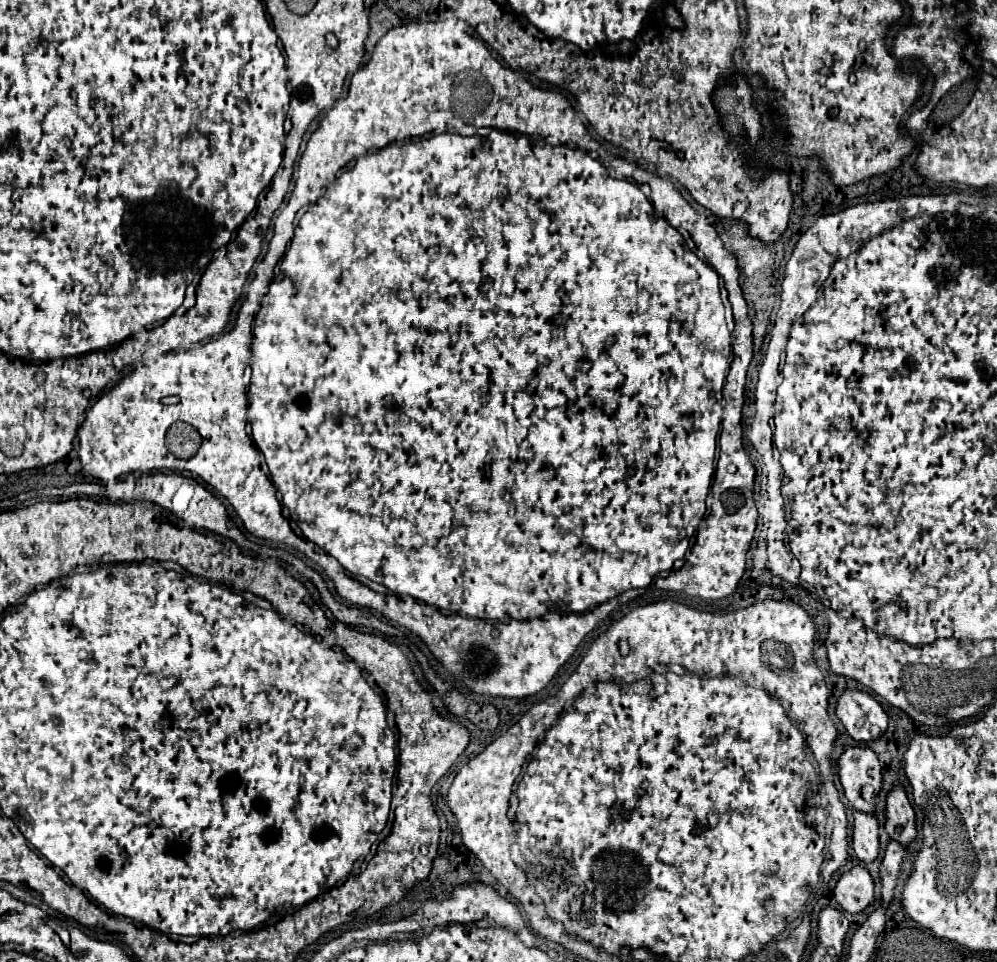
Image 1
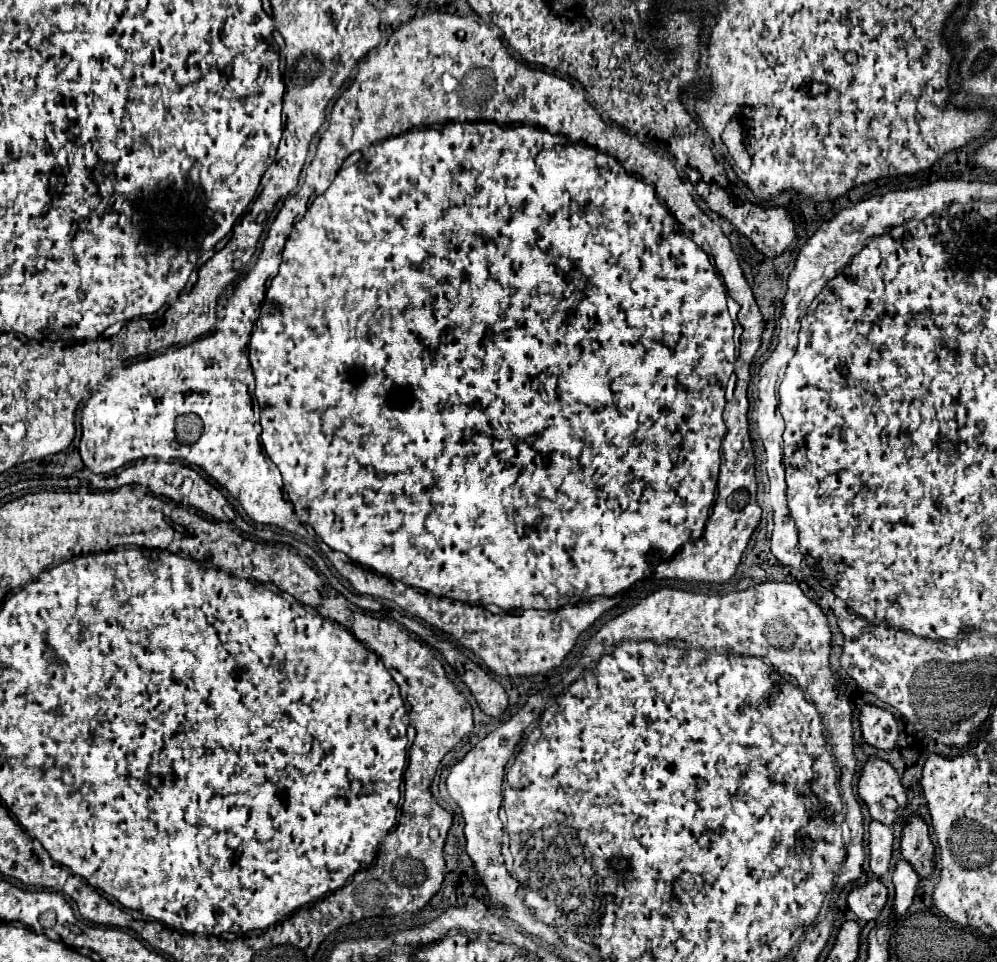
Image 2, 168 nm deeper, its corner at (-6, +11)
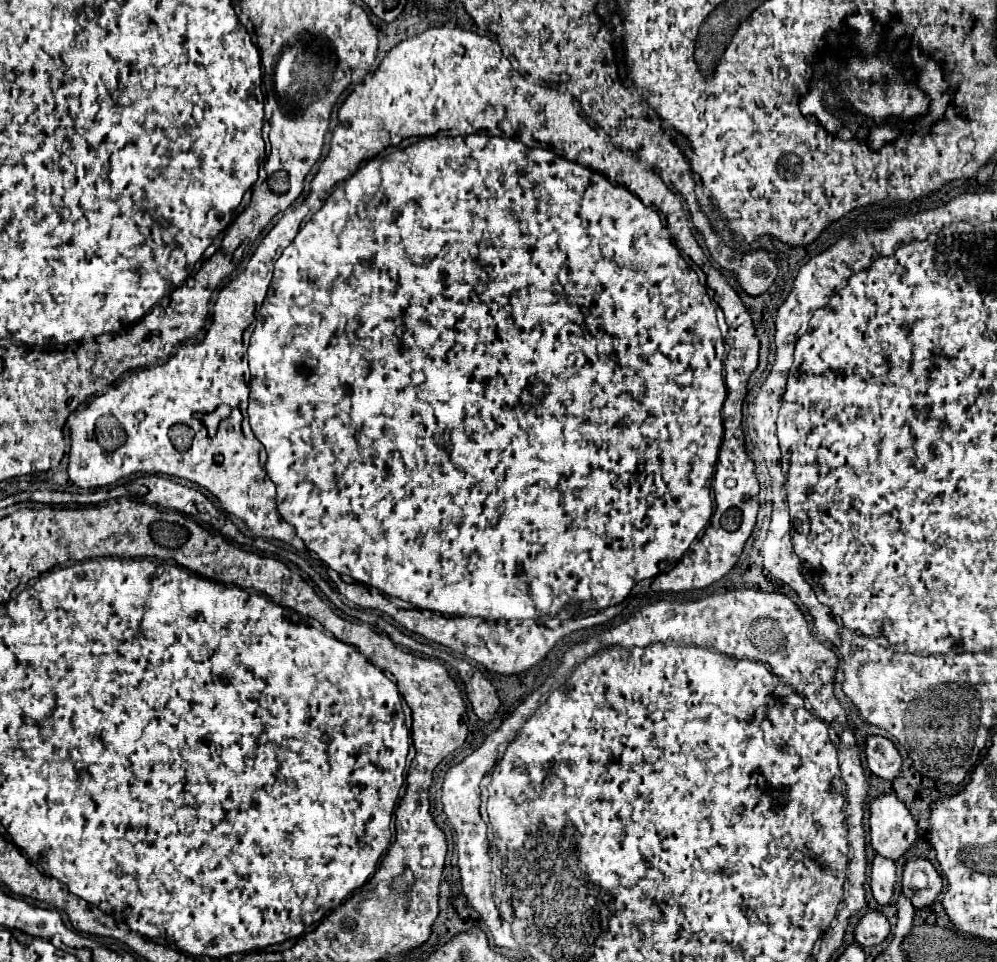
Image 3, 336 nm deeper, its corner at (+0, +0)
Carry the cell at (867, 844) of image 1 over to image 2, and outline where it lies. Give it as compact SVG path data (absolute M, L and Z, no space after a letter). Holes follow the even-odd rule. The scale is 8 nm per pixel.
M872 821L870 823L870 871L878 877L882 877L884 873L888 873L890 869L890 861L892 861L892 843L894 843L894 835L892 831L878 823Z

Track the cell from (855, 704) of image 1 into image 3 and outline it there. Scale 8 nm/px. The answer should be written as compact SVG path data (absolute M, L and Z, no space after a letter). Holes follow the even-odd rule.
M868 736L864 752L866 752L868 768L876 776L886 778L886 780L892 780L898 776L902 758L900 758L896 746L892 744L892 740L888 740L884 736Z

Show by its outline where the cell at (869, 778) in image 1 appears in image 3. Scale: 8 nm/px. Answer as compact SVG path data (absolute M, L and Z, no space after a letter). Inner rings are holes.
M882 794L870 802L870 844L876 850L876 854L898 860L906 852L906 848L910 848L916 840L918 826L912 820L904 802L896 798L896 794Z

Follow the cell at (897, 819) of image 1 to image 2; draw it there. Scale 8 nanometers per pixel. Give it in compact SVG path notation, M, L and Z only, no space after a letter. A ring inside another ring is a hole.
M912 815L902 829L902 857L912 865L918 877L926 879L934 871L934 845L922 817Z

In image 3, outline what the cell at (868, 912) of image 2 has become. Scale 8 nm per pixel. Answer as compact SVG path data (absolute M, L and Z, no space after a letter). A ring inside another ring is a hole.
M868 910L854 928L854 938L860 946L876 946L890 934L890 922L880 910Z

